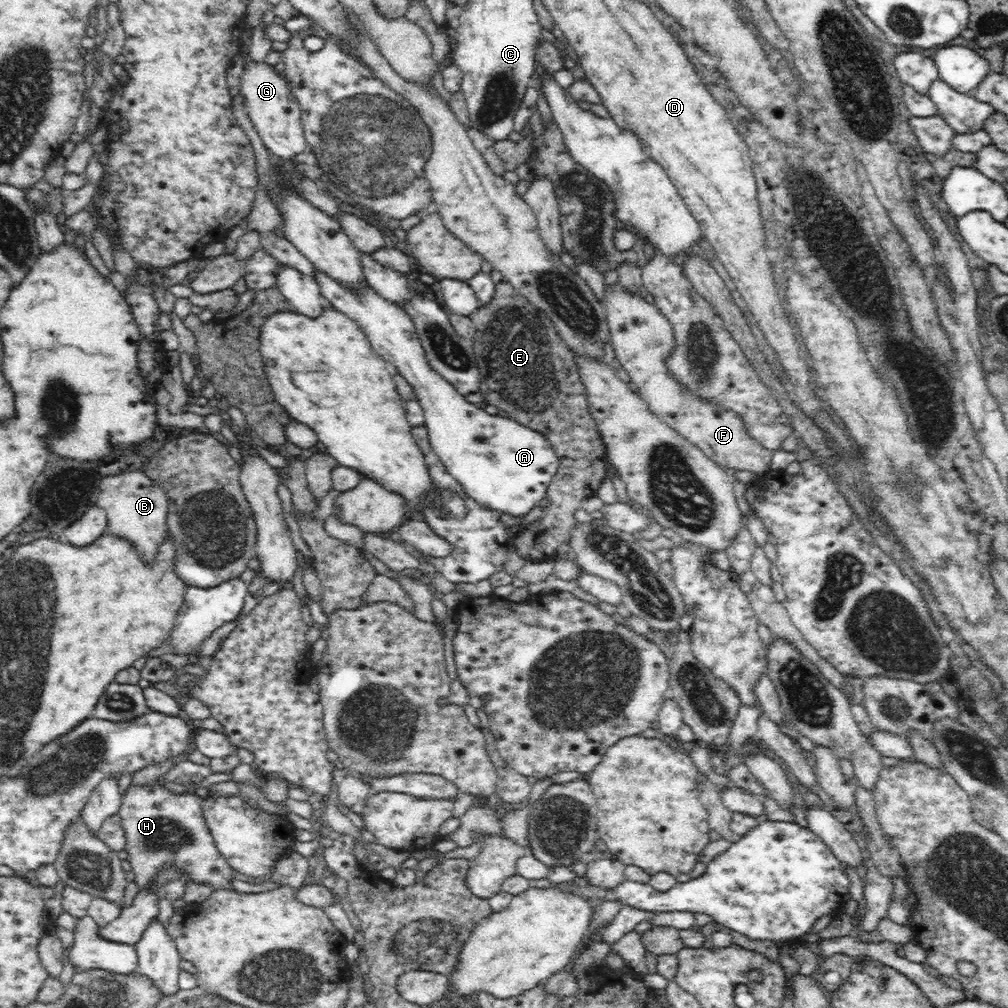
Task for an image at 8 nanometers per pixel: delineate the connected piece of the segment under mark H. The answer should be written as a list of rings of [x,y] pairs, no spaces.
[[[158,784],[154,786],[144,786],[144,788],[135,788],[130,786],[126,790],[126,794],[121,798],[121,805],[117,812],[121,818],[121,825],[125,830],[125,837],[127,838],[126,852],[130,854],[129,863],[131,870],[136,874],[134,881],[140,888],[146,888],[148,882],[156,875],[158,868],[163,868],[164,864],[177,864],[177,868],[182,868],[194,882],[200,884],[210,884],[214,888],[230,888],[230,880],[234,878],[232,867],[228,865],[226,859],[220,855],[220,851],[214,845],[212,835],[208,833],[208,827],[202,811],[200,811],[200,804],[202,798],[194,796],[194,794],[172,794],[166,788],[160,788]]]

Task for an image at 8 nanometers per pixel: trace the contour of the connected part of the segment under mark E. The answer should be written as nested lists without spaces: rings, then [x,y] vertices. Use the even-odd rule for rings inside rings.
[[[509,282],[498,283],[492,302],[475,311],[469,318],[474,321],[476,327],[472,341],[480,369],[480,390],[483,392],[484,400],[508,412],[512,420],[520,420],[520,424],[528,424],[526,427],[539,433],[544,432],[556,456],[560,457],[560,472],[556,472],[556,480],[552,480],[552,492],[548,492],[546,496],[548,505],[541,508],[535,517],[516,527],[511,538],[512,547],[520,558],[527,561],[552,559],[558,547],[567,544],[571,538],[571,529],[577,522],[574,512],[582,506],[582,500],[595,496],[600,484],[607,477],[606,448],[596,429],[596,421],[587,410],[586,389],[576,369],[578,364],[574,352],[565,344],[565,340],[561,338],[547,314],[530,304]]]

